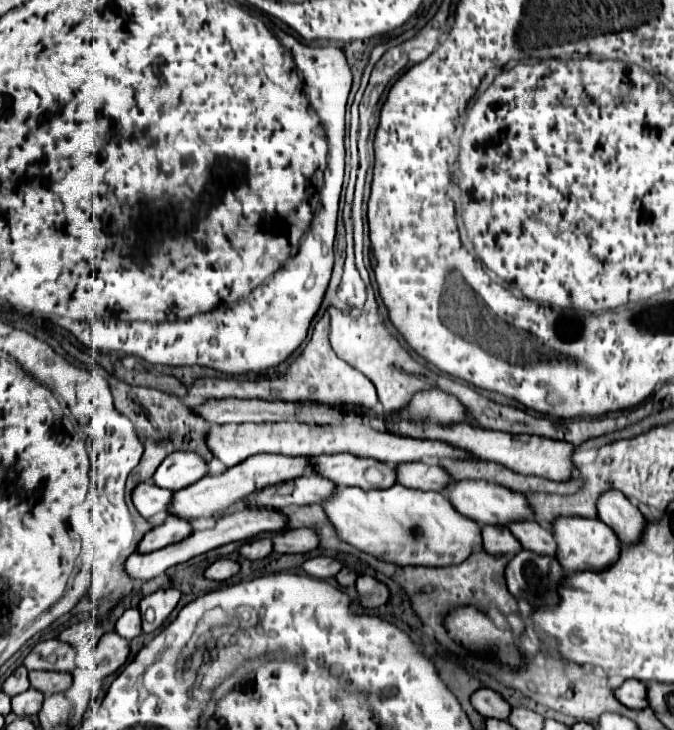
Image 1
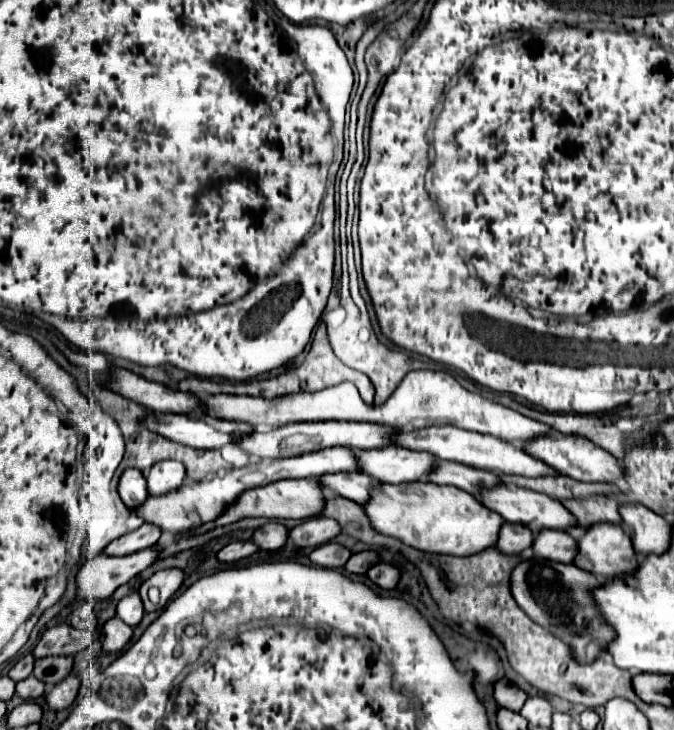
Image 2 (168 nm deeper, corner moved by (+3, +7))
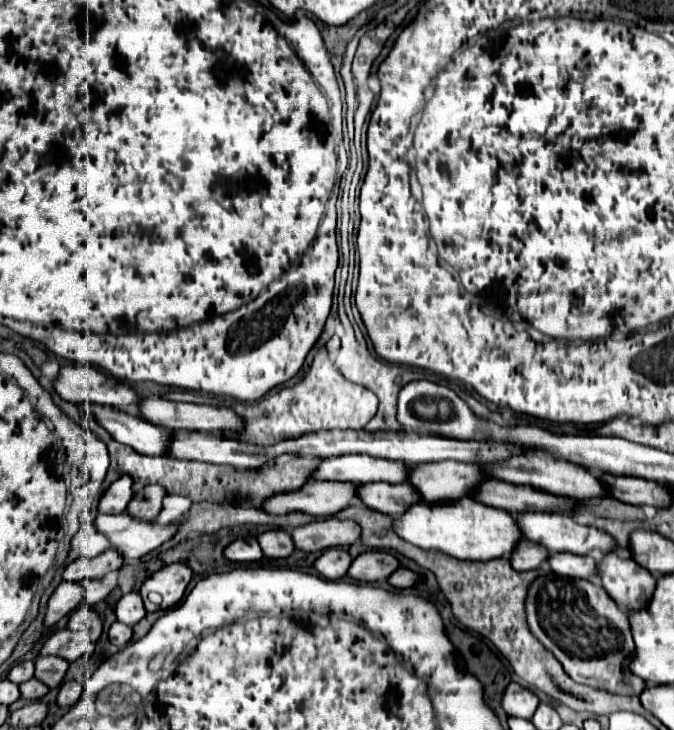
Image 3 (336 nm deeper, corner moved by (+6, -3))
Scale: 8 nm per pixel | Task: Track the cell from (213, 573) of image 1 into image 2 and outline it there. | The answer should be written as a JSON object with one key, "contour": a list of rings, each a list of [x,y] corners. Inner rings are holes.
{"contour":[[[249,540],[249,542],[231,542],[231,544],[227,544],[227,546],[217,554],[217,558],[219,558],[221,562],[235,562],[235,560],[239,560],[239,558],[251,556],[253,552],[257,552],[257,546],[255,546],[253,540]]]}

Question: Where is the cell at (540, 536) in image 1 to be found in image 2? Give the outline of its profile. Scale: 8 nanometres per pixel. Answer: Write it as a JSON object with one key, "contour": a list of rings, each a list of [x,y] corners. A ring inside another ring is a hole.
{"contour":[[[543,530],[535,536],[533,550],[541,558],[569,564],[575,560],[577,540],[573,540],[567,532],[561,530]]]}

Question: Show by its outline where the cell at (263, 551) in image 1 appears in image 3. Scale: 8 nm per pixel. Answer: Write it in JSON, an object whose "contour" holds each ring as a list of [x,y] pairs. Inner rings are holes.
{"contour":[[[268,530],[258,536],[258,544],[268,558],[286,558],[292,554],[294,544],[288,532],[284,530]]]}

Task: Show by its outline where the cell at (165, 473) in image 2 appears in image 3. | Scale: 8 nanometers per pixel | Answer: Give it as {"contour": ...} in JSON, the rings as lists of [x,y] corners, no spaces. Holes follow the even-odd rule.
{"contour":[[[150,484],[134,494],[132,502],[128,504],[128,514],[144,520],[154,520],[162,510],[162,500],[166,498],[166,488],[158,484]]]}

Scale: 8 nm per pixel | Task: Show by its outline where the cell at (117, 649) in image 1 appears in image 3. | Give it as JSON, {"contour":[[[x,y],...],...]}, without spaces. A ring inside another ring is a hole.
{"contour":[[[114,622],[110,626],[110,630],[108,630],[108,636],[110,636],[110,642],[114,646],[124,648],[130,642],[130,638],[132,638],[132,628],[130,626],[124,626],[122,622]]]}

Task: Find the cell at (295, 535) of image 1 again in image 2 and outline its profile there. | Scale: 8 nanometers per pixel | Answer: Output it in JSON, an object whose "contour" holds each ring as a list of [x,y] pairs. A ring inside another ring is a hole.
{"contour":[[[315,516],[315,518],[303,520],[299,526],[295,526],[289,532],[289,538],[299,548],[307,548],[307,546],[317,548],[317,546],[333,540],[339,532],[341,532],[341,528],[335,520],[325,518],[325,516]]]}

